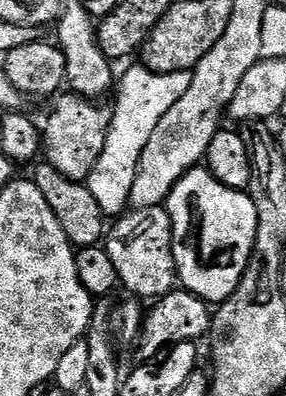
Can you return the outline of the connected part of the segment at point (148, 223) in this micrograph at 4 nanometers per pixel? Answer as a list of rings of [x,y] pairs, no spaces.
[[[167,207],[138,208],[121,215],[113,224],[116,225],[113,228],[111,225],[106,236],[106,247],[110,259],[114,261],[114,270],[118,270],[120,284],[128,287],[133,297],[148,299],[148,302],[173,291],[178,277],[172,253],[172,223]]]

